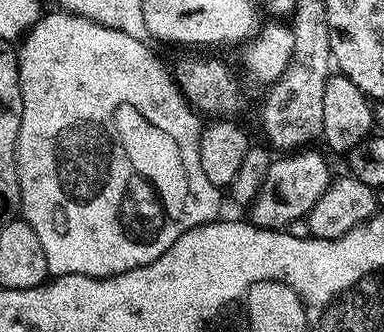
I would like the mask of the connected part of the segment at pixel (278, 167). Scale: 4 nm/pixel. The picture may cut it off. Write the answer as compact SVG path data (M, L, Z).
M300 150L295 154L286 154L283 155L286 156L283 160L271 159L264 184L260 186L260 190L248 206L249 223L255 224L257 228L282 230L291 220L308 215L332 179L325 158L318 152L310 151L314 150Z

